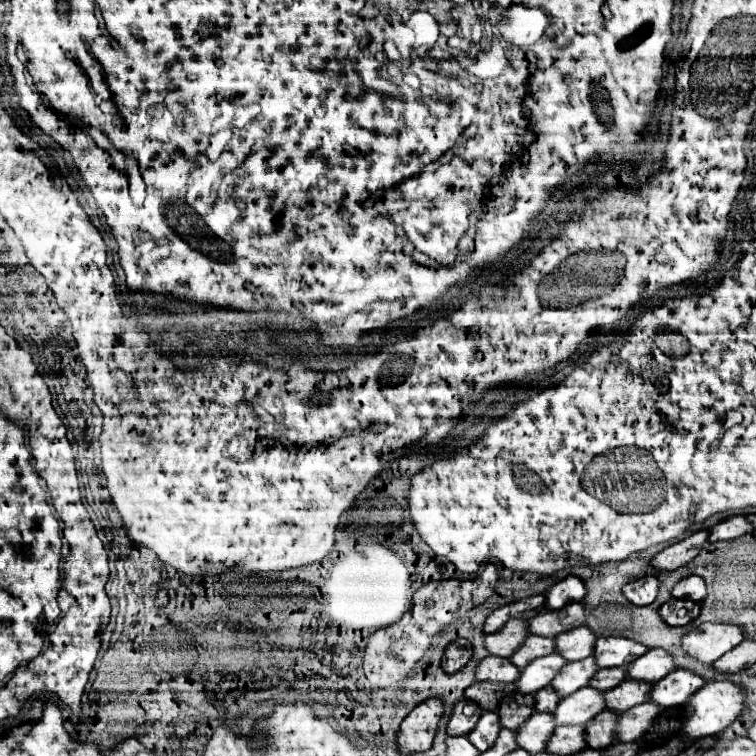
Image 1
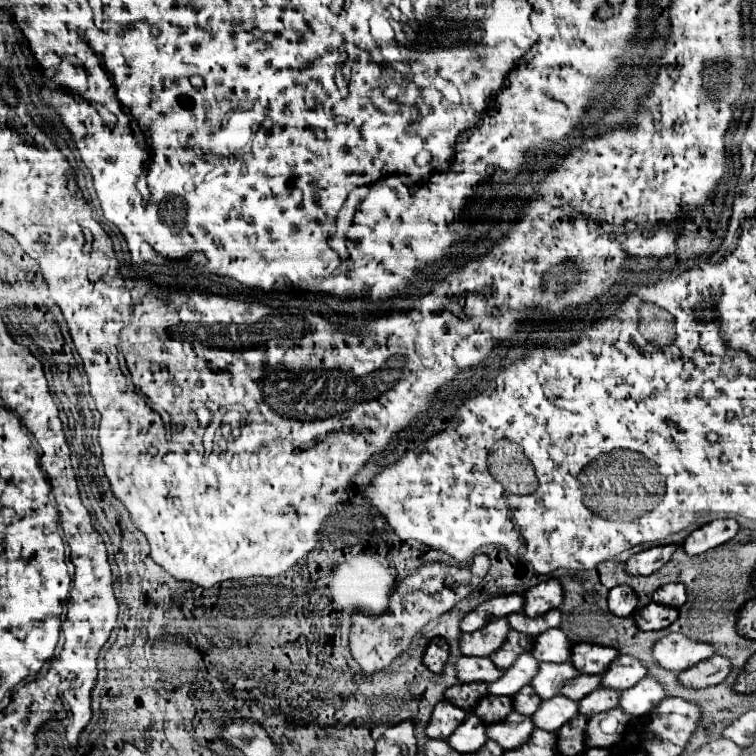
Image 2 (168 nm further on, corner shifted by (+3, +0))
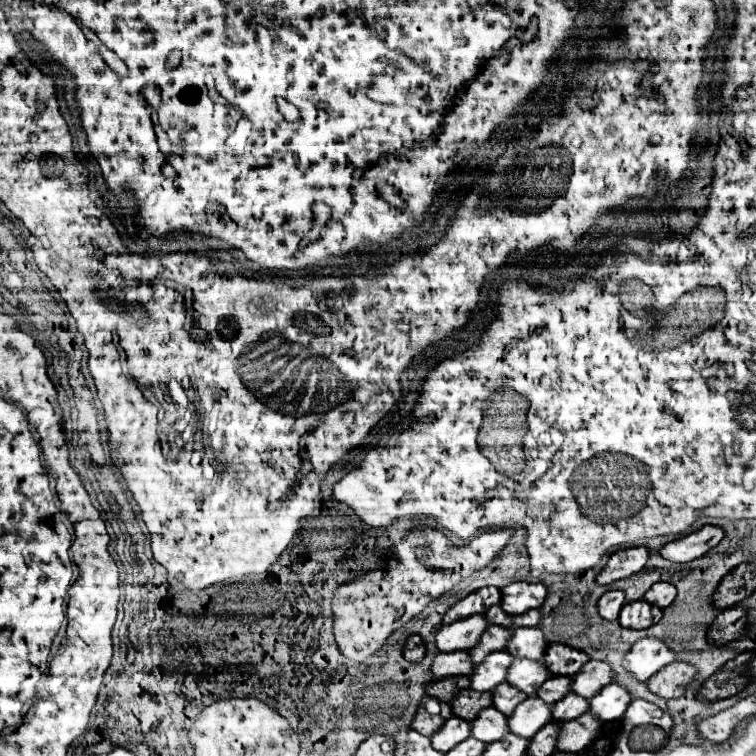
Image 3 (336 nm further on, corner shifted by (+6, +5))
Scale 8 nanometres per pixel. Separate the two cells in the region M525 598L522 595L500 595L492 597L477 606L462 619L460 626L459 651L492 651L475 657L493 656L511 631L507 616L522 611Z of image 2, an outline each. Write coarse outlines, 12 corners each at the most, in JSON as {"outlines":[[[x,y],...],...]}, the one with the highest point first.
{"outlines":[[[516,593],[483,600],[459,625],[473,633],[490,621],[522,611],[525,598]],[[498,618],[473,633],[460,632],[459,651],[502,648],[511,627]]]}

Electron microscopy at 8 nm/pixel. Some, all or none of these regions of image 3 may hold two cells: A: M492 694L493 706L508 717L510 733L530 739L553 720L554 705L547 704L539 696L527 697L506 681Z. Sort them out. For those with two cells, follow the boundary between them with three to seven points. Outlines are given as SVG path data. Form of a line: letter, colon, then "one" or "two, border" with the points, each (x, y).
A: two, border (528, 697), (511, 712), (509, 717)

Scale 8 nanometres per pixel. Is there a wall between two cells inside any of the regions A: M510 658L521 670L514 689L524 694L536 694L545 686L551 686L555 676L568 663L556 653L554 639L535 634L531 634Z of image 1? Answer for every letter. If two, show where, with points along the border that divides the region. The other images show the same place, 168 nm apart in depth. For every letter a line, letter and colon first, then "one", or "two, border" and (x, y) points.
A: two, border (555, 653), (538, 656), (521, 670)

